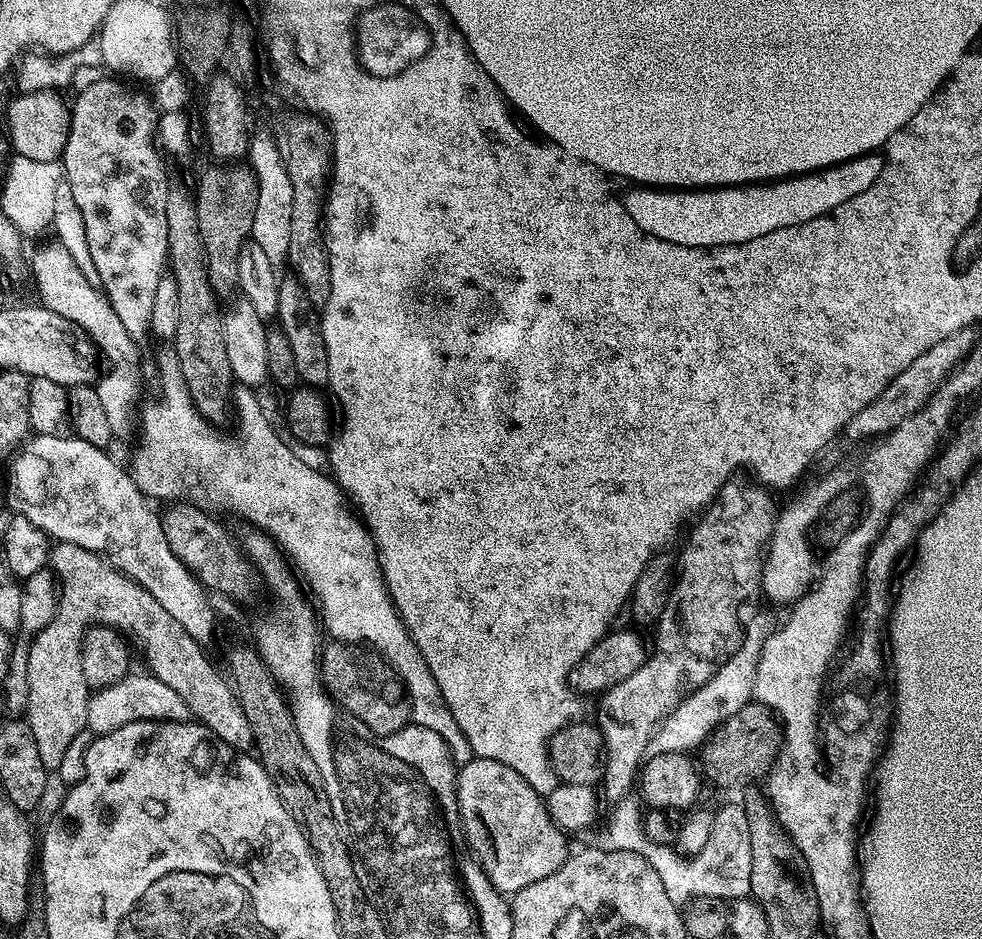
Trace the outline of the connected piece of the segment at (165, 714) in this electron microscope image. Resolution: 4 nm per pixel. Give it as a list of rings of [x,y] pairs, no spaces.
[[[144,670],[137,676],[124,676],[114,686],[95,689],[88,697],[88,728],[96,734],[113,732],[118,730],[118,726],[126,726],[130,722],[187,720],[189,716],[188,706],[178,690],[170,690],[166,682]]]

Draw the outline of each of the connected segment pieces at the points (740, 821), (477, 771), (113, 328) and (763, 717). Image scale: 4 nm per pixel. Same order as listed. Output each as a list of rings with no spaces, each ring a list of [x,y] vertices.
[[[626,798],[615,805],[616,810],[608,822],[608,833],[605,834],[603,843],[613,852],[633,852],[646,858],[646,862],[650,862],[650,866],[658,870],[658,878],[662,878],[662,886],[666,886],[666,894],[670,894],[677,906],[691,905],[696,900],[695,896],[735,902],[749,895],[752,859],[747,807],[739,808],[736,804],[728,804],[725,808],[717,807],[714,826],[710,830],[706,846],[702,846],[697,856],[676,860],[678,852],[675,847],[650,842],[650,838],[644,836],[642,808],[635,799],[633,800]]]
[[[473,757],[457,771],[456,797],[469,851],[483,866],[491,884],[505,896],[546,878],[567,860],[567,835],[553,823],[540,793],[510,766]]]
[[[59,242],[51,243],[38,249],[33,256],[31,253],[30,276],[36,279],[43,307],[54,310],[54,314],[62,314],[62,318],[74,322],[96,345],[96,351],[102,357],[103,368],[105,364],[104,373],[103,368],[99,373],[100,381],[98,376],[94,384],[98,399],[102,401],[113,437],[117,441],[128,440],[138,432],[138,409],[141,407],[140,392],[142,393],[139,374],[141,345],[126,332],[122,320],[112,309],[111,302],[104,292],[93,281],[87,280],[82,270],[78,270],[74,258],[70,258],[70,254]]]
[[[753,702],[742,706],[738,714],[726,718],[713,729],[712,733],[698,748],[698,767],[703,779],[720,788],[744,788],[752,784],[756,779],[763,777],[776,760],[776,752],[781,742],[781,725],[778,723],[772,711],[759,702]]]

